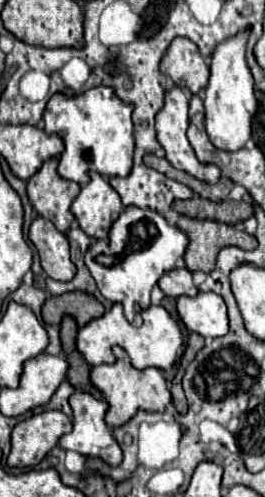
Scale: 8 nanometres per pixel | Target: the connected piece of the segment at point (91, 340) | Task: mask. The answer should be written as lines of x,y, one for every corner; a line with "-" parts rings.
113,304
113,308
109,312
105,312
101,318
89,322
87,326
83,326
79,330
77,348
91,366
99,366
99,364
115,362
113,346
121,346
129,354
131,364
137,370
143,370
149,366
155,366
159,370
169,370
181,352
183,334
179,330
177,322
169,316
169,312
163,306
149,306
145,312
145,322
139,328
135,328
125,320
121,304

